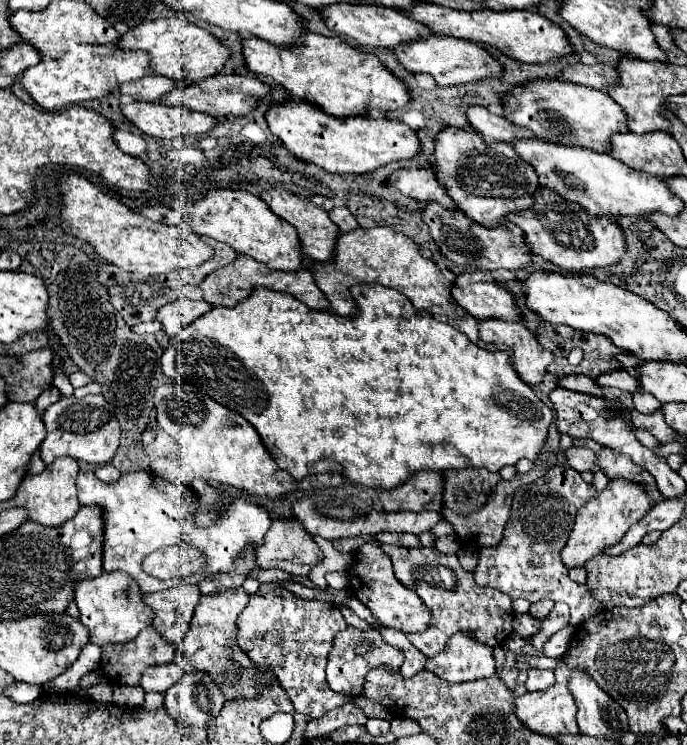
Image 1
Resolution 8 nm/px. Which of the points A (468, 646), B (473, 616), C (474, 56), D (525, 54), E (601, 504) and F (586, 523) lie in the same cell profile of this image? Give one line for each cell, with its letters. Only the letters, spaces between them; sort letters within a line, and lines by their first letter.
A
B
C
D
E F

